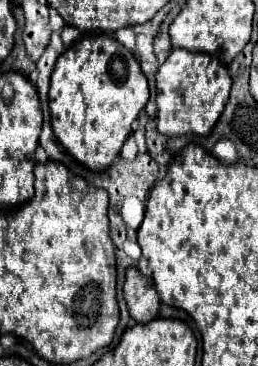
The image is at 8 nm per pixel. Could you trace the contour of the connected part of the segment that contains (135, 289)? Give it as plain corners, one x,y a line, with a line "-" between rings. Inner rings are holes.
135,267
127,269
123,293
129,307
129,315
137,323
149,323
159,315
161,301
159,301
157,289
153,287
151,279
145,279

